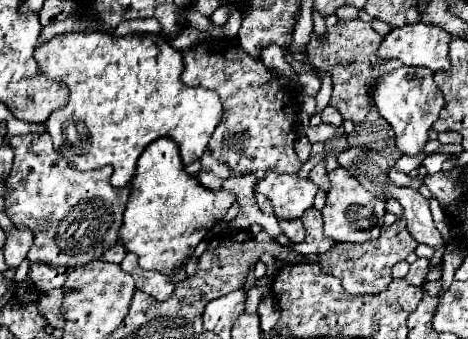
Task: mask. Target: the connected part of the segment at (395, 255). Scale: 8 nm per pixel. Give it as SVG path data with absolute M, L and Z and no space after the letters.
M399 220L393 226L383 228L383 234L377 240L363 242L363 244L351 244L351 242L337 244L331 252L319 256L319 266L325 274L335 274L343 282L343 288L349 294L379 294L387 290L389 282L393 280L391 266L395 262L405 260L415 250L415 246L417 242L407 232L405 220Z

